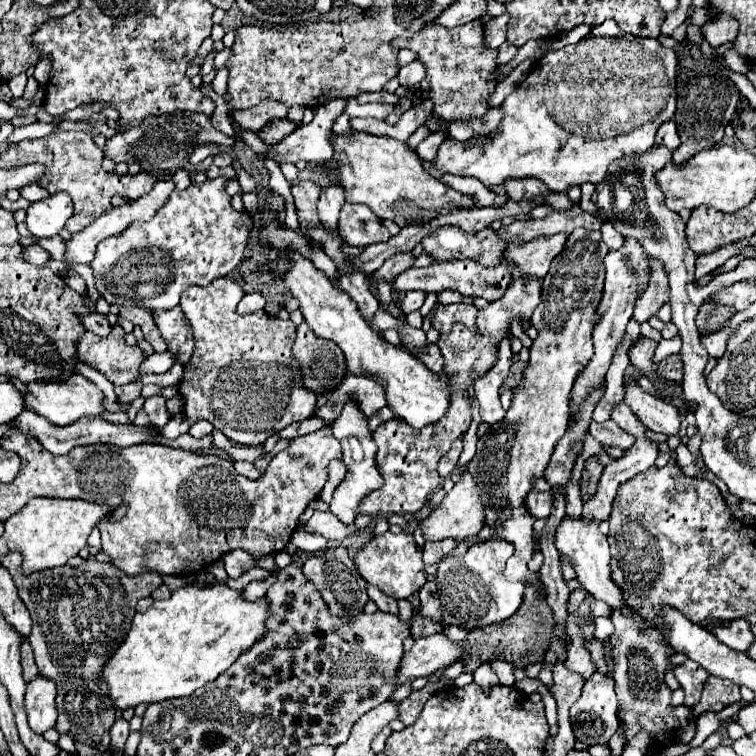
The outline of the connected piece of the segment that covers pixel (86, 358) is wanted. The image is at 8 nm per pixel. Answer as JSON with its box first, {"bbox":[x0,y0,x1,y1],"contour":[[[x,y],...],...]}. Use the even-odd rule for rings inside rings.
{"bbox":[77,325,143,385],"contour":[[[117,325],[105,339],[87,331],[77,341],[77,359],[103,373],[113,385],[125,385],[139,377],[143,353],[137,345],[127,345]]]}

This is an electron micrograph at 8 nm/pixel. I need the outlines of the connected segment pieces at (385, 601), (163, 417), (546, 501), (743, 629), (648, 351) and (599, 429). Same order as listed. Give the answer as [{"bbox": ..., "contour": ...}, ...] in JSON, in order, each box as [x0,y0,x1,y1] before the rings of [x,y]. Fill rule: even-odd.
[{"bbox":[369,585,399,615],"contour":[[[369,585],[369,597],[375,601],[375,605],[377,605],[377,609],[379,609],[379,611],[397,615],[397,611],[399,611],[397,601],[395,601],[395,599],[391,599],[391,597],[387,597],[387,595],[383,595],[377,587],[371,587],[371,585]]]},{"bbox":[143,395,169,429],"contour":[[[161,395],[149,397],[145,401],[145,405],[143,405],[143,411],[147,413],[149,423],[155,425],[155,427],[159,427],[159,429],[169,421],[169,413],[167,413],[167,407],[165,407],[165,399]]]},{"bbox":[527,491,555,519],"contour":[[[531,491],[531,495],[527,497],[527,509],[531,509],[531,515],[535,515],[537,519],[547,519],[551,515],[553,501],[555,497],[551,491]]]},{"bbox":[703,619,753,651],"contour":[[[733,619],[733,621],[721,621],[721,623],[711,623],[707,621],[703,625],[707,631],[711,631],[721,643],[725,643],[731,649],[743,651],[753,643],[753,633],[749,623],[745,623],[743,619]]]},{"bbox":[629,339,657,373],"contour":[[[637,339],[633,343],[633,347],[629,349],[629,359],[631,359],[631,365],[643,373],[655,373],[657,371],[657,365],[651,361],[653,357],[653,351],[655,351],[657,343],[653,343],[651,339]]]},{"bbox":[589,421,633,451],"contour":[[[591,421],[591,427],[589,427],[589,433],[601,443],[601,445],[619,445],[623,451],[625,447],[631,447],[633,445],[633,435],[627,435],[621,427],[617,427],[615,421],[605,421],[605,423],[597,423],[597,421]]]}]

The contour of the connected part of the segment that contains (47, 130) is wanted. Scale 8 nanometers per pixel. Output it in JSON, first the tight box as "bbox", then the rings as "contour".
{"bbox":[7,119,61,145],"contour":[[[56,119],[52,123],[44,123],[37,121],[30,125],[16,128],[14,132],[10,135],[10,137],[7,139],[7,143],[10,145],[23,141],[25,139],[42,138],[44,136],[49,135],[53,131],[53,129],[60,123],[61,121],[59,121],[58,119]]]}

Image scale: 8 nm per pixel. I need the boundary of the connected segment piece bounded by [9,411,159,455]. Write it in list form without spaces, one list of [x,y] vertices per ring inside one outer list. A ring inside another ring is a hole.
[[[21,411],[21,415],[17,415],[9,427],[11,427],[11,429],[21,429],[23,433],[27,433],[27,435],[39,439],[39,443],[41,443],[47,451],[51,451],[53,455],[67,455],[67,453],[69,453],[73,447],[77,447],[77,445],[111,443],[111,445],[117,445],[117,447],[129,447],[129,445],[145,443],[145,441],[149,441],[149,439],[157,439],[157,437],[159,437],[159,435],[151,435],[151,433],[147,431],[147,427],[137,427],[137,425],[113,425],[113,423],[103,421],[101,417],[83,417],[83,419],[79,419],[77,423],[59,427],[59,425],[53,425],[51,421],[43,419],[41,415],[35,415],[33,411]]]

